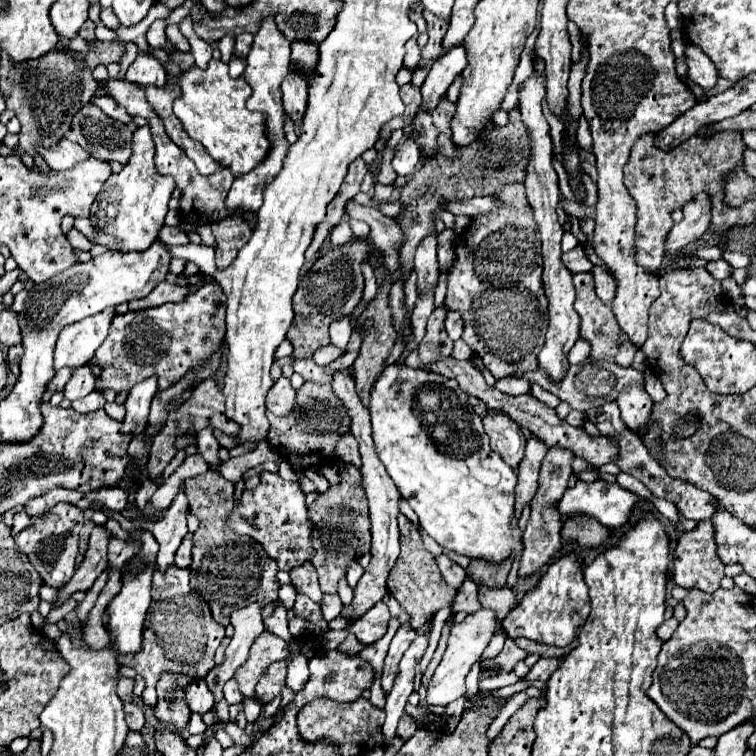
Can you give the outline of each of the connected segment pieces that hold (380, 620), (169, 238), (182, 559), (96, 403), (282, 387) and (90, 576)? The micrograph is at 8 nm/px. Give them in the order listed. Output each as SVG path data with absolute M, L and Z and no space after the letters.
M378 601L374 607L370 607L370 611L366 611L366 615L362 615L362 619L358 619L350 631L358 637L360 643L374 643L378 641L388 627L390 621L390 611L386 607L386 603Z
M164 225L164 227L160 229L160 233L158 233L158 241L168 243L168 245L186 245L186 243L188 243L188 237L186 237L186 233L184 233L182 229Z
M184 539L176 551L176 567L190 567L192 563L192 541Z
M92 391L90 395L82 397L82 399L76 399L72 401L72 409L80 411L80 413L90 413L90 411L96 411L96 409L102 409L106 403L106 399L102 399L102 393L98 391Z
M280 377L274 387L268 391L266 407L278 417L288 417L296 411L296 389L290 385L290 379Z
M96 525L90 535L88 551L86 551L78 571L60 589L60 599L54 605L62 605L66 599L70 599L70 595L74 591L86 591L92 587L96 577L108 567L108 539L110 539L110 531L106 529L106 525Z

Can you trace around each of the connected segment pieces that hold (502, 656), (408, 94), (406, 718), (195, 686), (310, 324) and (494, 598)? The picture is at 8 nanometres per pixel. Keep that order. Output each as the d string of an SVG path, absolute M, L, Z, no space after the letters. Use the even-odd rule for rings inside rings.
M504 647L496 657L492 659L480 659L478 665L482 669L482 673L488 675L500 675L500 673L510 673L514 669L514 665L518 661L524 661L528 657L528 651L520 649L520 647Z
M412 83L402 85L402 87L400 87L400 95L404 97L404 105L406 105L406 107L420 107L420 103L422 103L420 87L414 87Z
M404 713L402 719L400 719L400 725L398 725L398 735L404 737L404 739L408 739L408 737L414 735L414 731L416 731L416 721L412 719L412 715Z
M196 679L194 683L190 683L190 687L186 687L186 703L190 711L200 715L212 709L214 697L212 697L212 691L206 687L204 679Z
M358 239L350 245L326 249L320 253L316 263L310 267L310 271L302 277L302 283L298 285L298 291L294 295L294 323L286 337L294 347L292 361L308 359L314 355L318 347L328 345L330 343L328 327L332 319L352 313L354 307L360 303L364 289L360 263L368 257L368 249L370 249L368 239ZM326 309L338 309L338 313L336 311L326 313Z
M478 587L478 601L482 603L482 607L494 609L498 621L502 621L516 605L516 595L510 587Z

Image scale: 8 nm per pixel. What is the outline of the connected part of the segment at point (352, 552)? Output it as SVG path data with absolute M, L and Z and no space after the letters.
M348 463L342 471L340 471L340 483L330 485L326 493L318 493L316 501L308 507L310 519L314 523L312 529L312 547L314 547L314 557L312 563L320 575L320 589L324 593L338 593L338 583L340 579L346 577L346 571L350 567L350 563L358 561L362 555L370 553L370 521L368 521L368 499L360 487L360 471Z

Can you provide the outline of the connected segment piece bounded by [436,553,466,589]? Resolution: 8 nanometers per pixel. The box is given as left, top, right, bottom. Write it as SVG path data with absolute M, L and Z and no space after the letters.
M442 553L442 555L436 555L436 563L438 563L440 573L444 575L446 583L448 583L450 587L458 589L458 587L462 585L464 577L466 577L466 571L464 571L458 563L454 563L448 555L444 555L444 553Z

